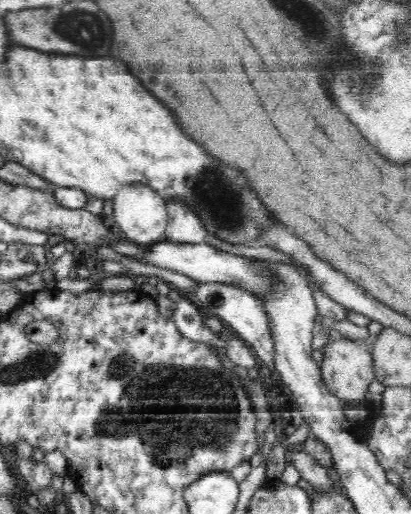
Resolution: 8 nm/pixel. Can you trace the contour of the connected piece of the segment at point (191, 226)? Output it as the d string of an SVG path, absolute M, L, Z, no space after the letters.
M169 203L166 206L166 241L175 244L197 244L207 241L208 232L202 226L200 217L186 209L182 203Z

